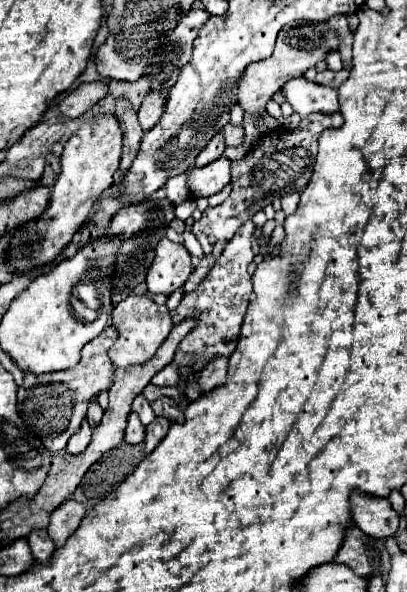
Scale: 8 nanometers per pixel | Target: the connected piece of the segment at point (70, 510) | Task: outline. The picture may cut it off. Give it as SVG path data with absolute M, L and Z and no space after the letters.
M65 500L51 512L47 534L51 536L51 540L55 542L57 548L65 544L65 540L67 540L67 536L71 536L71 532L75 532L75 528L79 526L79 520L85 514L87 514L85 508L75 500Z

